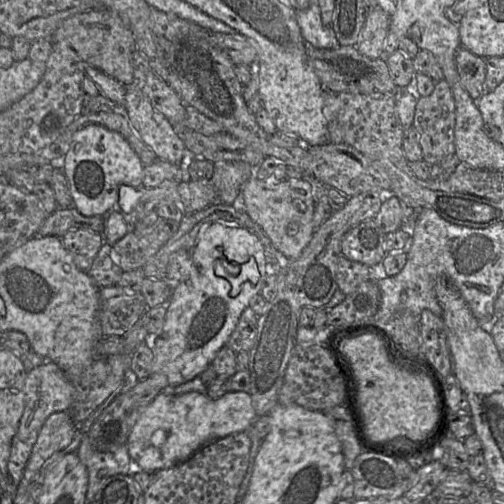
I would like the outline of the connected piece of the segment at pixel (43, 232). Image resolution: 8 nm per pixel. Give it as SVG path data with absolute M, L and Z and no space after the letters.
M74 206L57 208L48 215L37 231L37 236L57 236L61 238L66 232L74 229L87 229L102 233L104 216L83 216Z

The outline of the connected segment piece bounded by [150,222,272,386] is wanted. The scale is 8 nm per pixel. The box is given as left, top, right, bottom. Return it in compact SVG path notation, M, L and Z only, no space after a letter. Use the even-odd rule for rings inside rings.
M214 222L210 224L202 233L201 237L199 238L198 242L191 250L191 259L192 259L192 266L190 273L187 277L180 281L178 284L172 284L172 291L171 296L166 304L167 313L165 317L165 322L162 328L162 331L159 335L150 338L151 346L154 352L154 360L152 364L151 374L163 374L167 377L168 383L170 386L178 386L185 382L188 382L195 378L196 376L200 376L200 374L210 365L212 361L216 357L218 351L227 343L228 339L230 338L232 332L236 328L239 318L242 312L247 308L250 307L251 299L261 292L262 288L265 285L266 279L268 275L272 272L271 262L267 257L265 247L253 232L249 231L248 229L241 227L241 226L228 226L220 222ZM216 263L221 263L222 267L225 268L227 271L227 277L217 276L215 274L215 265Z

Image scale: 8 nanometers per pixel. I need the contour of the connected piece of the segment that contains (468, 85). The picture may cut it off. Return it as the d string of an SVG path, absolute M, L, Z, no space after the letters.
M460 45L456 52L455 63L461 85L473 100L478 100L484 94L485 59Z

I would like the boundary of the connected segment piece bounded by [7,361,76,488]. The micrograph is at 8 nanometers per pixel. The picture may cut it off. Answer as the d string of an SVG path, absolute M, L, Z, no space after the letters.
M51 361L33 368L27 372L25 379L24 411L19 421L18 429L11 443L11 452L7 464L7 471L11 477L13 487L17 488L31 456L39 432L50 415L56 412L68 411L75 395L75 385L70 378Z

